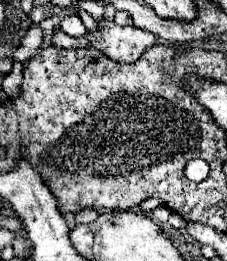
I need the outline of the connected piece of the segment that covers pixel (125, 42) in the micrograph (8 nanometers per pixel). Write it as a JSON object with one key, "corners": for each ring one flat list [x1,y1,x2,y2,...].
{"corners":[[100,18,96,30,84,36,68,36,62,30,56,30,50,38,52,46,58,48,90,48,118,64,134,64,148,48,158,44,158,38,136,26,116,26,116,22]]}

